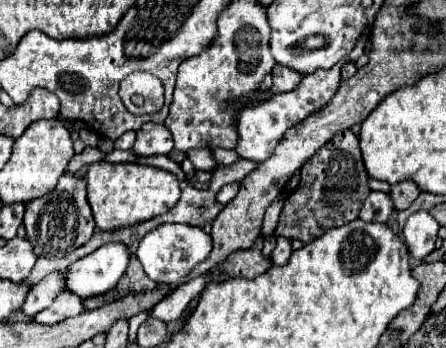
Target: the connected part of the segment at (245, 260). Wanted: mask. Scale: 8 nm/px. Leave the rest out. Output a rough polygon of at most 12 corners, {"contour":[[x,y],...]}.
{"contour":[[263,235],[253,249],[237,251],[227,257],[215,279],[257,277],[271,267],[261,257]]}

